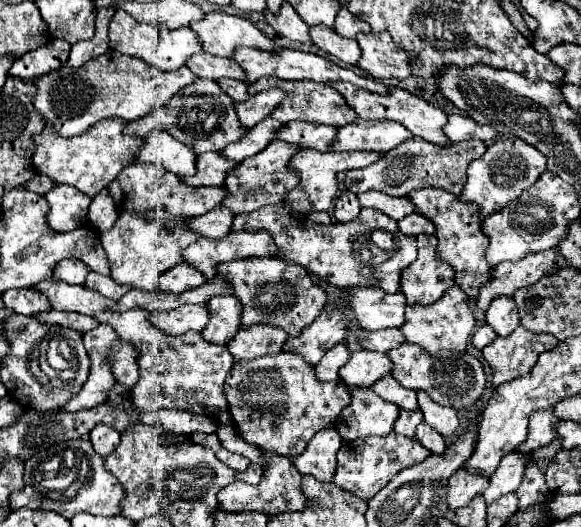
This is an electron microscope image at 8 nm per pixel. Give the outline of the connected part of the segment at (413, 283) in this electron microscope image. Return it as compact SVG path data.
M418 234L418 258L402 272L402 294L408 306L434 304L454 286L454 268L438 260L438 240L428 234Z

